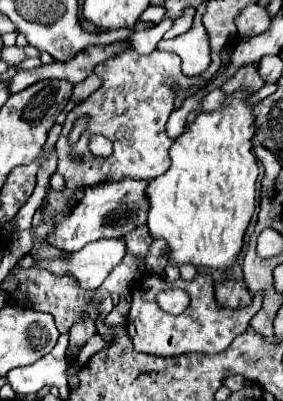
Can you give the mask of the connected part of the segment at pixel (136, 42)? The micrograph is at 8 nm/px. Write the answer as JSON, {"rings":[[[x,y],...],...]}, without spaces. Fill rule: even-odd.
{"rings":[[[162,19],[152,29],[136,29],[126,41],[130,43],[130,49],[140,49],[140,53],[152,53],[156,49],[156,43],[162,39],[162,35],[170,29],[172,19]]]}

